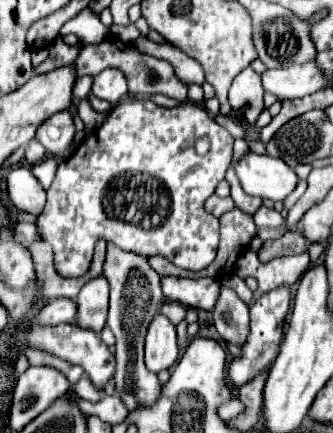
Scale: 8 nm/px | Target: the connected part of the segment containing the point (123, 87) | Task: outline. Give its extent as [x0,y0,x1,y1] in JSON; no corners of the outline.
[91,68,127,104]

